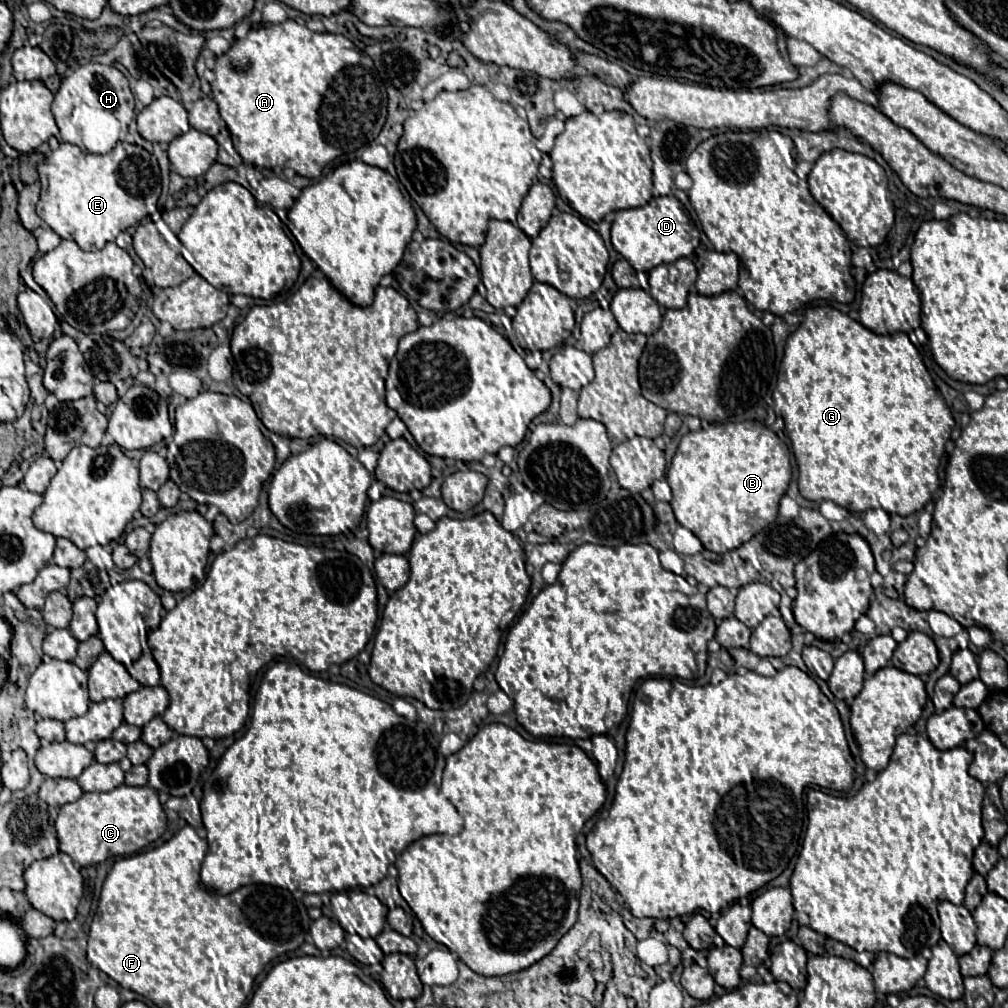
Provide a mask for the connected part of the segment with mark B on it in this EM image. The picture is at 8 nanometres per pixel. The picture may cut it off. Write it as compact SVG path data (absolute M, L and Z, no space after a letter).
M741 421L741 423L719 423L707 429L687 433L667 471L667 483L673 491L671 507L677 521L693 531L703 547L713 553L727 553L749 539L777 519L779 501L785 495L791 481L791 461L787 445L763 423Z

